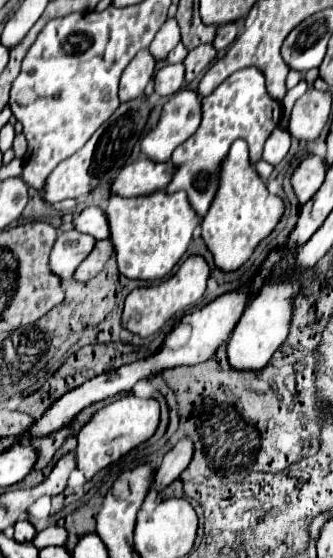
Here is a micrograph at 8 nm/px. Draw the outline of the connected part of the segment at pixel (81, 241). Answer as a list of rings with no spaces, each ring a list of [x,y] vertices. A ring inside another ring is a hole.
[[[64,231],[58,235],[48,265],[50,271],[60,279],[60,283],[64,283],[74,275],[76,267],[94,249],[94,243],[96,243],[94,237],[84,235],[80,231]]]

